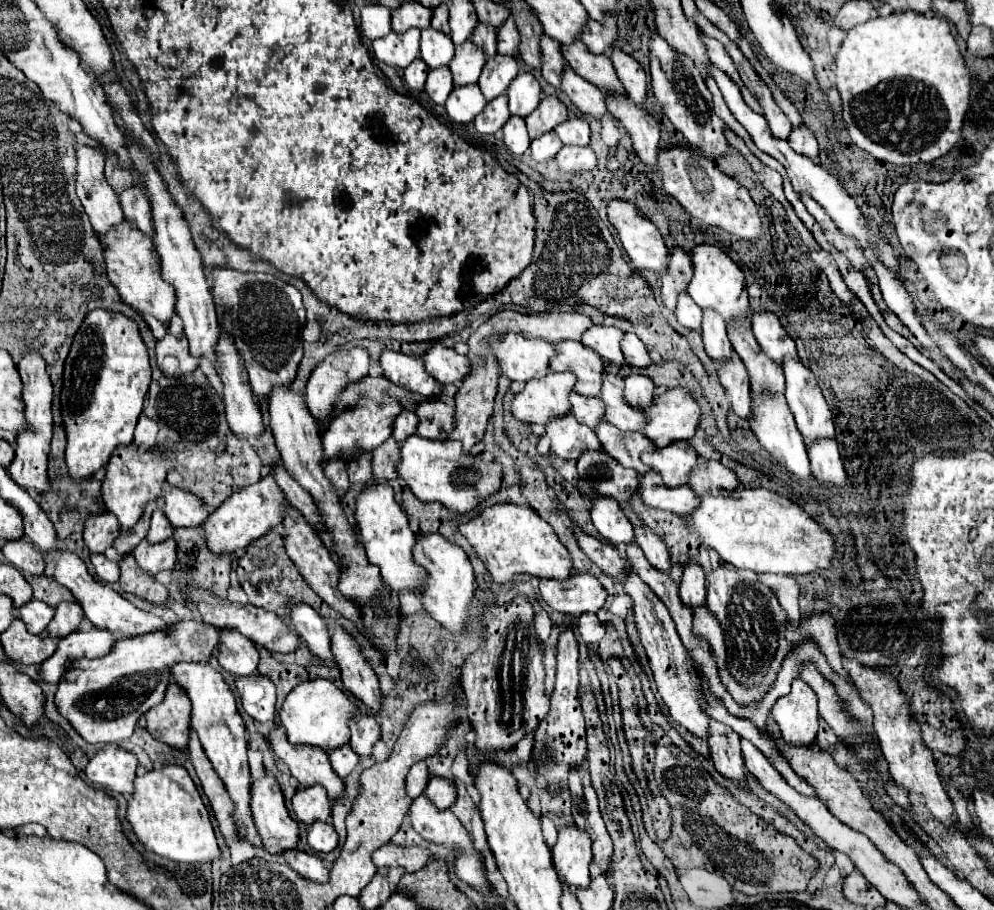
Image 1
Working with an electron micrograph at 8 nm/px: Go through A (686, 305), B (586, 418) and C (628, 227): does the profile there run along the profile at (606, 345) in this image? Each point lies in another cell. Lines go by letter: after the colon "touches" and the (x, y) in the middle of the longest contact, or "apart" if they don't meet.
A: apart
B: apart
C: apart

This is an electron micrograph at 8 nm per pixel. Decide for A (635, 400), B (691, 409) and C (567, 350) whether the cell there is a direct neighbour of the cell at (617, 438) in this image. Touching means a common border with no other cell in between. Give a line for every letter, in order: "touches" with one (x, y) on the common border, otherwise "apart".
A: apart
B: touches (648, 439)
C: apart

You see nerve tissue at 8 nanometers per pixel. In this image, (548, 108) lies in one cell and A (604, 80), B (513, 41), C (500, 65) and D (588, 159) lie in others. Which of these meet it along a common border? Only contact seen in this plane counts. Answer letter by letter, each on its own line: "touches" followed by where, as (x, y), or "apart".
A: apart
B: apart
C: apart
D: apart

